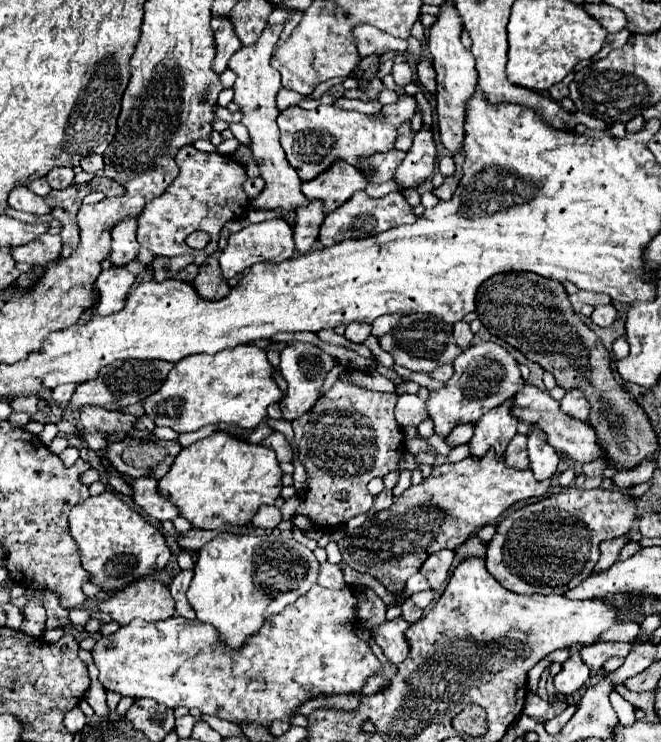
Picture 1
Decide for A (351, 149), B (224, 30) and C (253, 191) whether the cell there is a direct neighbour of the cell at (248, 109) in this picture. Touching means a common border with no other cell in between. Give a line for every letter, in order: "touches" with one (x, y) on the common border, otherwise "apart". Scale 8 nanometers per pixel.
A: touches (284, 150)
B: touches (231, 57)
C: touches (262, 188)

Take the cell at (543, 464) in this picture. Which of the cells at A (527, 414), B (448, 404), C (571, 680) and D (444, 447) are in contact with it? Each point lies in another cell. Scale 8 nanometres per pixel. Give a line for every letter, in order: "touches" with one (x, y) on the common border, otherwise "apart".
A: touches (545, 436)
B: apart
C: apart
D: apart

